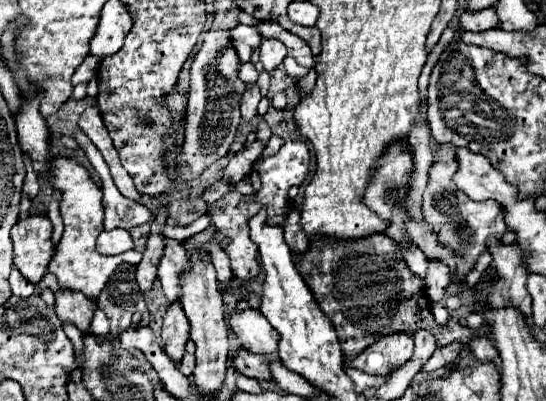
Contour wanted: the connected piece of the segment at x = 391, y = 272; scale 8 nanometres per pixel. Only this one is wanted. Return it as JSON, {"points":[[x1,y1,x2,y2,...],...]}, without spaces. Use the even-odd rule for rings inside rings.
{"points":[[371,233,367,237,347,241,315,235,305,253,291,253,299,275,313,291,321,311,333,321,347,359,363,353,363,349,373,343,371,339,391,333,413,335,417,329,433,333,437,347,445,347,453,341,471,341,471,329,459,325,457,317,451,317,447,325,437,325,429,303,425,303,425,309,415,309,417,297,423,291,423,281,409,271,401,247,383,233],[371,301,383,307,359,309,359,303,369,305]]}

